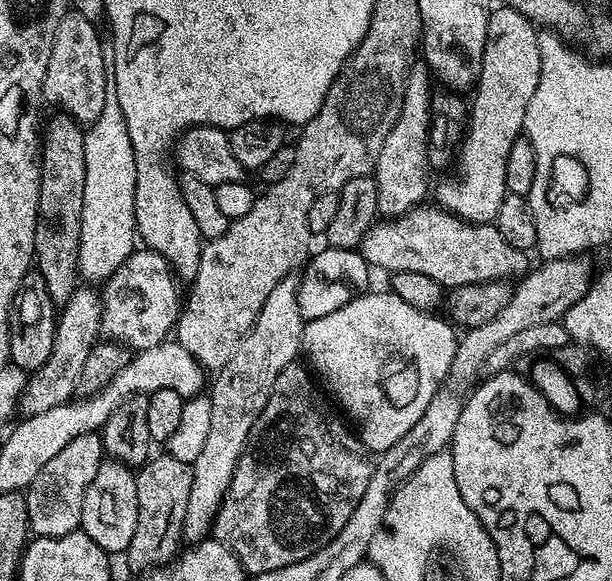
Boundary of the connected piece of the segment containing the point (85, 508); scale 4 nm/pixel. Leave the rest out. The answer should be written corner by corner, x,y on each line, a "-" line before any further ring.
115,460
101,461
98,472
94,472
94,480
90,488
86,488
86,496
82,500
82,520
80,529
98,548
102,548
110,556
123,555
127,551
130,539
134,536
134,528
138,528
138,488
136,475
123,462

